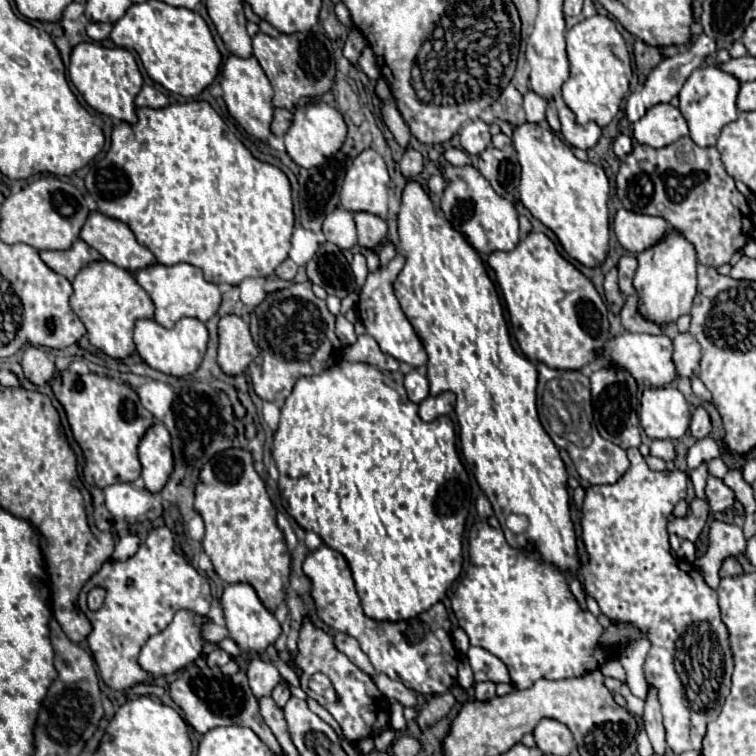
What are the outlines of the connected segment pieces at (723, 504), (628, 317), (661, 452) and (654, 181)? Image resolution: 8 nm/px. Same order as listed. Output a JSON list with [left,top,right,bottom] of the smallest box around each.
[[706,477,734,513],[620,295,660,335],[650,439,674,461],[616,137,752,267]]

